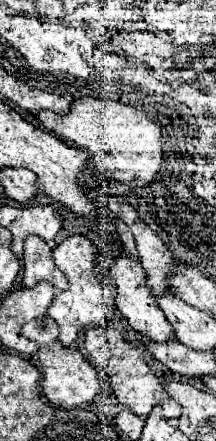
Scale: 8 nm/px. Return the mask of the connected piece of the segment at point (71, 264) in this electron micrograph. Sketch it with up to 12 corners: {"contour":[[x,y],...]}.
{"contour":[[70,236],[54,262],[70,286],[48,316],[60,342],[98,326],[114,308],[116,286],[94,270],[94,246]]}

